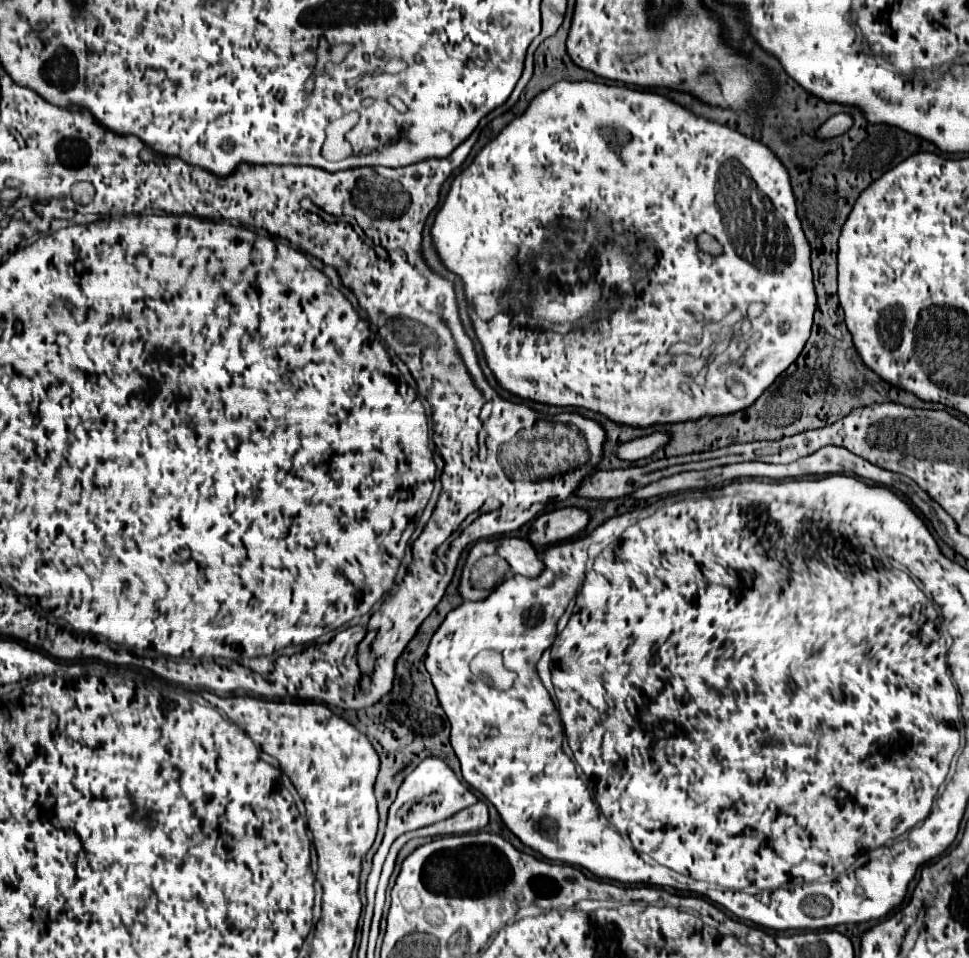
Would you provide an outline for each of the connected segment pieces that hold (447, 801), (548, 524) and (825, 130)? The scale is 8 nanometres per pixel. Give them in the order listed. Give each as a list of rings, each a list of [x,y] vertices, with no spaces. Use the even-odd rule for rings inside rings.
[[[429,757],[425,761],[421,761],[417,765],[417,769],[407,775],[407,779],[401,783],[399,787],[399,793],[397,793],[397,799],[395,803],[391,805],[389,809],[389,819],[387,819],[387,831],[385,831],[385,839],[375,855],[375,861],[379,863],[373,863],[373,869],[371,869],[371,875],[369,875],[369,881],[367,881],[367,913],[365,913],[365,925],[371,923],[371,915],[373,915],[373,901],[375,901],[375,889],[377,889],[377,883],[379,883],[379,873],[381,873],[381,867],[383,867],[383,859],[389,851],[389,845],[393,843],[393,839],[397,839],[399,835],[407,833],[407,831],[413,831],[413,829],[419,829],[419,827],[427,827],[427,825],[433,825],[437,821],[443,821],[443,819],[449,819],[451,815],[467,809],[469,805],[475,805],[477,803],[477,797],[471,793],[471,789],[467,785],[463,785],[455,773],[447,767],[445,761],[437,759],[437,757]]]
[[[565,507],[551,513],[543,513],[533,523],[529,531],[529,539],[533,541],[533,545],[539,543],[541,547],[561,543],[585,531],[589,521],[591,521],[589,511],[581,507]]]
[[[837,113],[827,123],[821,125],[821,129],[817,131],[817,137],[829,139],[829,137],[835,137],[835,135],[843,135],[847,129],[851,129],[851,125],[853,125],[851,113]]]

